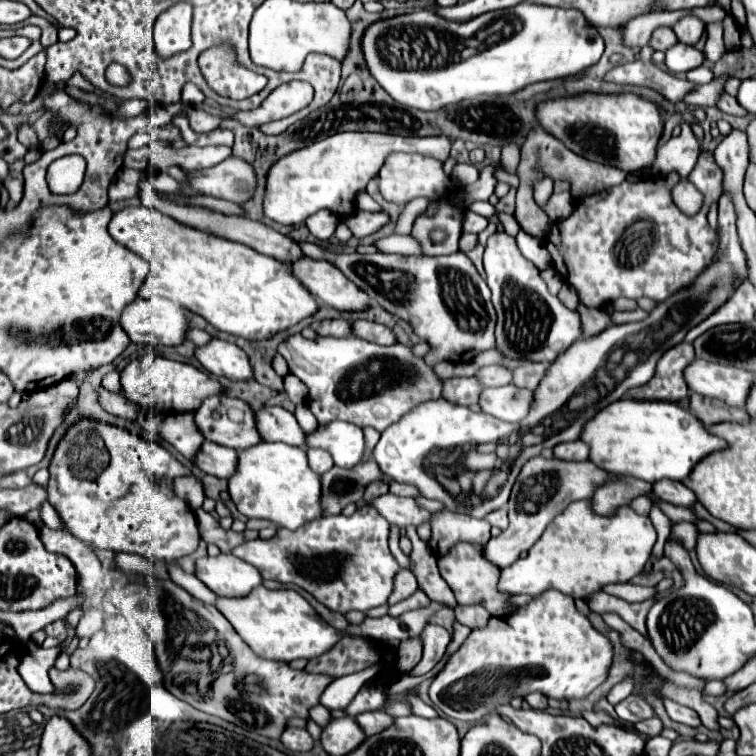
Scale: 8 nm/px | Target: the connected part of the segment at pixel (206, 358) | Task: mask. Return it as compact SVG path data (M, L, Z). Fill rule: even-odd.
M212 338L208 344L196 348L194 356L214 376L230 380L248 380L254 376L244 350L226 340Z

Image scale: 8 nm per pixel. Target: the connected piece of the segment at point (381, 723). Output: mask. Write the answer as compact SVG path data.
M374 710L374 712L362 712L356 716L356 722L360 724L360 728L364 730L366 736L372 736L372 734L378 734L382 730L386 730L388 726L392 726L394 718L386 712L386 710Z

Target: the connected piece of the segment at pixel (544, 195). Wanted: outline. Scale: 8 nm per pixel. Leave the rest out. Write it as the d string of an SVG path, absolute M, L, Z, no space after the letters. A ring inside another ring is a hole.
M540 178L538 182L534 182L534 200L542 206L548 198L550 198L550 194L552 194L552 186L554 186L554 180L552 178Z

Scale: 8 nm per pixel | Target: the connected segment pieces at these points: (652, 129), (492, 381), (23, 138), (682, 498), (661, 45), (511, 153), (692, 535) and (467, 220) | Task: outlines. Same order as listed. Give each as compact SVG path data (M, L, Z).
M582 92L576 96L554 98L536 104L540 126L558 138L572 152L624 172L636 172L650 166L662 136L662 118L658 108L638 94L596 94Z
M496 364L496 366L484 366L476 372L476 380L482 386L506 386L512 380L512 372L506 370L504 366Z
M20 124L20 128L18 128L18 140L20 140L24 146L28 146L28 148L38 144L36 132L34 132L34 128L32 128L30 124Z
M668 478L654 482L652 492L658 498L662 498L662 500L666 500L670 504L676 504L676 506L686 506L688 508L690 504L696 502L696 496L692 496L692 490L688 490L684 484L668 480Z
M666 26L656 28L654 34L652 34L652 38L650 38L650 46L652 46L654 50L666 52L666 50L672 48L674 44L678 44L678 38L676 38L674 30L672 30L672 28L666 28Z
M514 142L506 144L506 146L502 148L502 166L506 168L506 172L512 174L512 172L516 170L518 162L520 162L520 146L514 144Z
M678 522L672 526L672 534L670 538L676 538L680 540L688 550L692 550L696 546L696 536L698 536L698 530L692 522Z
M466 210L466 216L464 216L464 232L474 232L474 234L478 234L478 232L482 232L486 226L488 226L488 220L486 220L484 216L478 216L478 214Z

